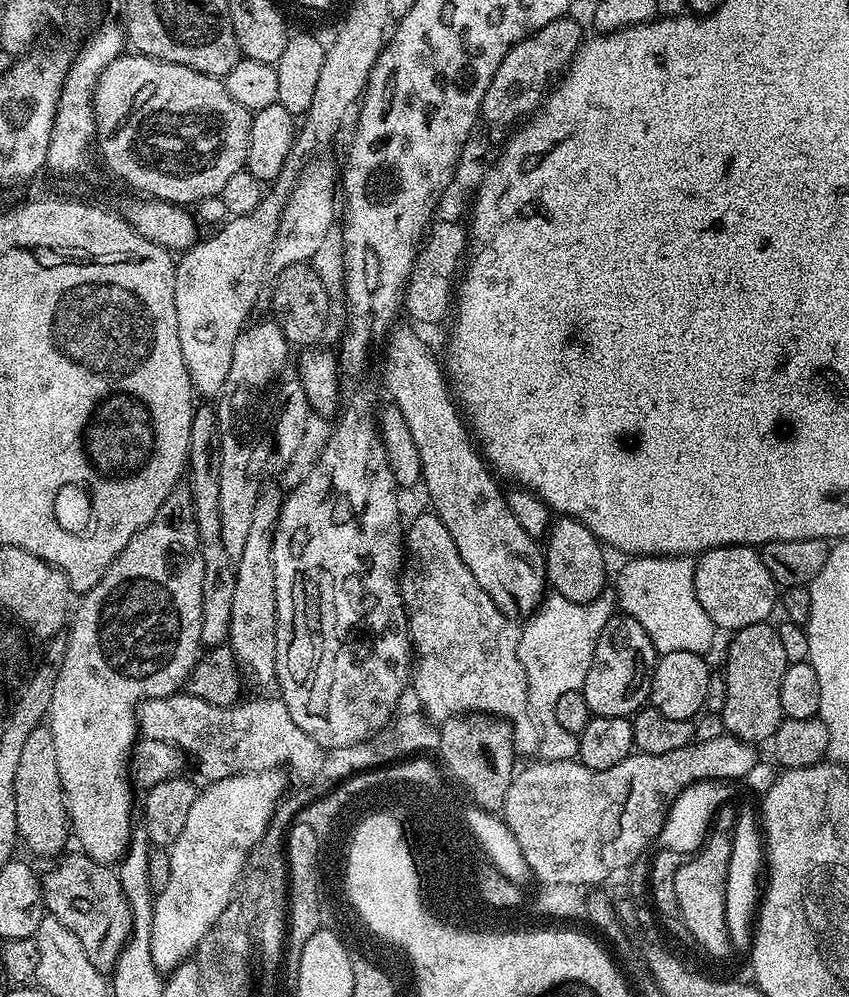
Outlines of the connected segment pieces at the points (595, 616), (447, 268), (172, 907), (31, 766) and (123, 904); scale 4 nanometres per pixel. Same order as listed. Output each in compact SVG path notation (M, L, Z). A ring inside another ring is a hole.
M605 590L594 602L570 602L555 594L545 595L539 611L527 617L520 629L518 658L526 670L528 708L540 729L538 756L541 760L575 760L580 750L577 733L562 730L554 718L558 698L567 692L579 692L586 682L586 674L596 658L596 643L606 630L606 622L617 615L615 591Z
M437 219L430 228L432 244L425 243L417 251L408 287L404 289L403 311L409 312L413 316L413 321L421 320L424 324L436 324L439 320L449 319L450 309L454 304L454 285L465 263L466 249L470 244L470 236L465 225L463 228L452 220L439 220Z
M280 768L265 772L238 773L236 776L213 780L204 786L208 788L201 787L197 791L194 806L190 806L190 814L186 817L186 826L182 826L178 842L170 845L170 882L166 882L166 890L158 893L152 906L154 918L150 930L150 958L161 974L171 972L183 960L189 959L199 948L212 923L222 914L222 910L226 910L237 891L252 847L266 834L268 823L276 813L276 805L286 795L283 774Z
M46 726L30 730L18 757L18 770L14 770L14 794L16 795L16 835L19 843L24 844L36 856L59 857L70 844L70 821L68 808L64 805L62 778L58 774L58 753L54 751L54 734Z
M79 850L72 851L59 857L60 865L57 868L43 874L44 907L58 918L58 922L62 922L62 926L72 931L78 942L82 942L86 958L94 962L96 969L108 974L116 967L118 954L122 954L125 942L132 935L132 915L128 899L122 894L115 867L85 856Z

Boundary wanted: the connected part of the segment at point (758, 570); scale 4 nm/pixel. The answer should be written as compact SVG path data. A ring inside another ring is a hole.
M731 544L721 548L711 548L708 552L699 553L694 570L694 590L698 594L698 602L702 602L702 610L710 614L717 629L735 630L751 624L763 624L769 619L772 607L778 604L778 585L773 580L770 570L762 562L759 551L747 544Z

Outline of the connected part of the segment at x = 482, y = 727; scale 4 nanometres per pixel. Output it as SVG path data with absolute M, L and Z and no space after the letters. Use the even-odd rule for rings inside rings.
M476 714L470 717L453 716L441 723L440 748L441 763L454 770L476 794L476 798L497 813L504 806L506 792L516 773L515 744L512 741L512 728L507 721L497 720Z

